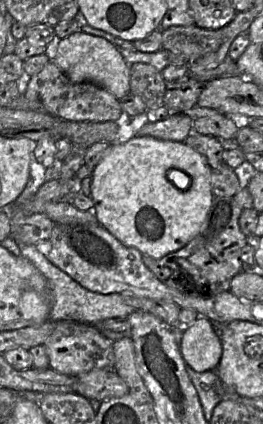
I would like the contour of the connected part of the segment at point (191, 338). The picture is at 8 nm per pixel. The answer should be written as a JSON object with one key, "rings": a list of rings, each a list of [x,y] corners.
{"rings":[[[197,318],[186,327],[178,347],[186,365],[197,372],[216,369],[222,355],[218,332],[207,318]]]}

